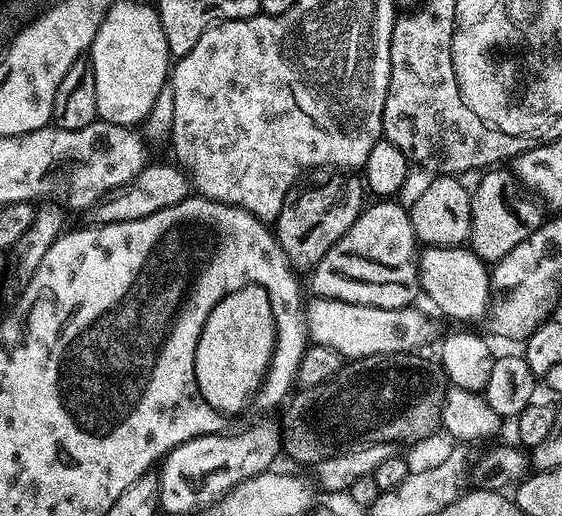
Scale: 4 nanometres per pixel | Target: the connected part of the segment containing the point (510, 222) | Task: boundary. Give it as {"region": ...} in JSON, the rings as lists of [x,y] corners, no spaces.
{"region":[[[492,168],[481,173],[479,178],[480,183],[477,184],[476,190],[474,186],[471,191],[472,207],[468,242],[470,249],[485,264],[495,264],[502,260],[502,256],[514,252],[514,248],[522,244],[522,240],[526,240],[529,234],[534,233],[542,225],[541,207],[535,201],[527,202],[523,198],[525,195],[518,185],[518,179],[509,169]]]}

